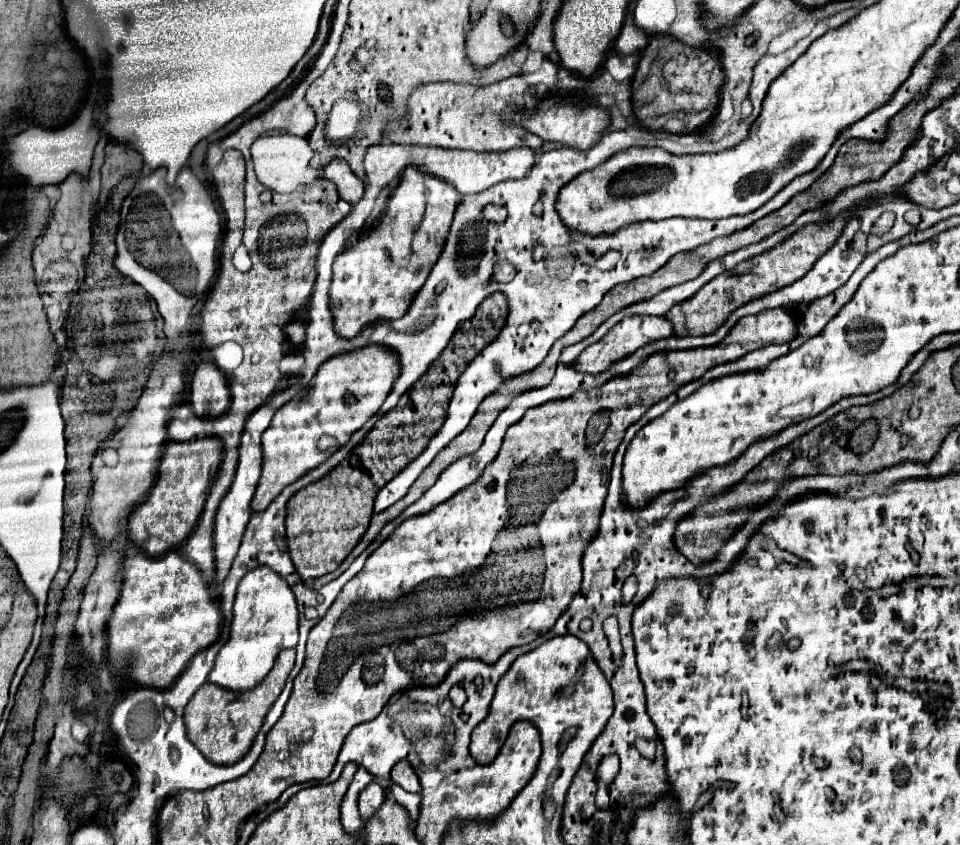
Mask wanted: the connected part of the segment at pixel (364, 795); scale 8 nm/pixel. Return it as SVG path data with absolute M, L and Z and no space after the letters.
M371 782L369 786L365 786L361 792L359 792L359 812L361 816L367 820L371 818L379 806L385 802L385 790L381 788L381 784L377 782Z

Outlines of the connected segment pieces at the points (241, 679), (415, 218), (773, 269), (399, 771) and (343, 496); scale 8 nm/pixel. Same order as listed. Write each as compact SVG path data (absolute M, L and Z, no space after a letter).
M259 566L247 572L237 588L233 620L231 620L231 636L215 658L209 682L235 692L255 688L255 684L259 684L273 668L277 654L283 648L297 646L299 640L297 628L299 628L297 602L287 582L273 570L267 570L267 566Z
M413 166L403 170L381 222L333 262L329 304L335 332L341 338L355 338L367 324L397 320L409 310L431 266L437 262L437 252L443 252L457 202L459 192L447 182L421 174Z
M835 218L831 226L805 226L799 230L799 234L791 236L787 242L775 246L773 250L767 250L765 254L759 254L747 262L741 262L735 272L721 274L719 278L713 278L709 284L705 284L693 298L687 302L681 302L679 306L673 306L665 318L673 324L675 336L707 336L713 334L733 310L745 306L747 302L761 298L765 294L771 294L779 288L785 288L787 284L793 284L799 280L819 256L823 256L839 236L839 230L843 230L843 218Z
M401 760L401 762L397 762L397 764L393 766L393 770L391 770L391 780L393 780L395 784L399 784L399 786L401 786L403 790L407 790L407 792L419 792L419 790L421 790L421 784L419 784L419 778L417 778L415 770L413 770L411 764L405 762L405 760Z
M341 464L287 502L287 546L303 582L333 572L347 558L369 526L377 492L395 476L397 472L353 472Z

